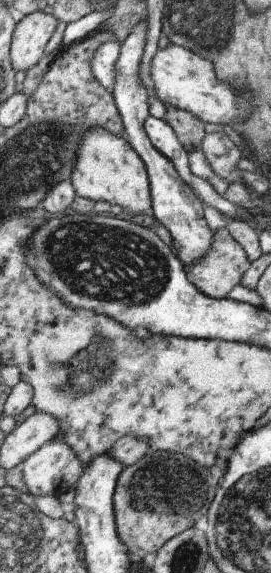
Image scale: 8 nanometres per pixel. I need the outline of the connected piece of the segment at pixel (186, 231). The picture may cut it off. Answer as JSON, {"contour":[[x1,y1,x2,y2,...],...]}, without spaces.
{"contour":[[142,22,138,28,134,28,134,32,130,34,130,38,126,40,126,44,122,46,122,56,118,60,118,84,112,90,118,102,118,108,122,112,122,120,126,124,126,140,130,140,130,144,138,150,138,154,142,154,148,170,150,170,150,182,152,182,152,198,154,198,154,206,152,206,152,214,156,216,156,220,166,226,172,236,174,236,174,248,176,254,182,258,182,262,186,264,186,270,190,266,196,266,198,262,202,262,214,248,214,240,216,240,216,232,210,230,206,218,204,218,204,202,202,198,196,194,196,190,186,182,186,178,182,178,182,174,178,172,176,164,164,154,160,152,154,142,150,140,150,134,146,130,146,122,152,118,150,116,150,100,148,100,148,92,140,80,140,60,146,48,146,22]]}

